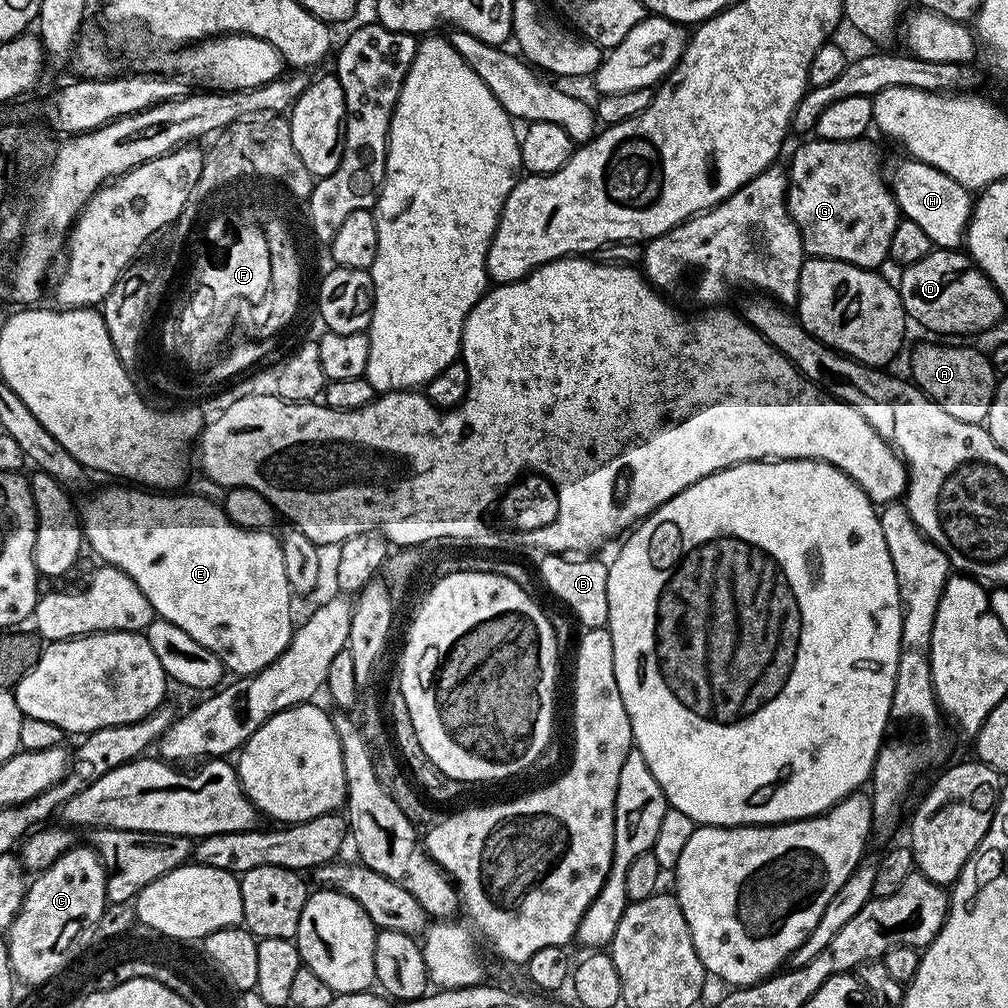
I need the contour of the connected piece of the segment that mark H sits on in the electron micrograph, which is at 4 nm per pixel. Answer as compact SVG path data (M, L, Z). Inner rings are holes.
M915 158L904 161L890 172L890 187L900 207L901 217L915 222L930 238L936 248L959 249L965 243L968 223L972 217L974 196L969 189L962 187L950 174L942 174L934 166L924 164Z

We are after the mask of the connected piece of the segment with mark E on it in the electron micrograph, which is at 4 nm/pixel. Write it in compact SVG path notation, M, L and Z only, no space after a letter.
M120 486L124 488L104 488L101 490L97 496L92 496L88 501L83 505L82 503L78 508L78 515L80 518L80 523L82 525L82 531L84 534L84 539L86 541L87 547L90 549L93 548L94 551L97 552L98 555L101 556L103 563L105 565L111 566L113 568L117 568L118 570L122 570L128 577L133 580L138 586L138 590L142 590L142 594L146 594L146 598L150 602L150 606L152 607L153 613L161 620L169 620L170 622L174 622L174 626L178 626L182 630L186 630L186 634L190 634L190 638L194 638L194 642L198 642L202 646L206 646L206 650L210 650L214 653L215 656L222 661L225 666L225 669L229 673L235 674L237 677L242 676L252 676L256 672L261 672L263 668L266 666L270 666L274 663L275 660L280 657L280 655L286 651L288 648L288 643L292 640L292 634L294 631L294 623L292 624L292 600L294 601L294 593L292 591L292 587L288 585L286 582L286 562L282 562L282 546L280 545L279 539L271 531L261 530L261 529L248 529L242 528L240 525L236 525L234 521L231 520L224 511L223 507L219 503L208 500L206 497L202 496L194 496L191 494L184 494L184 496L164 496L168 494L161 494L156 490L141 490L136 486Z

